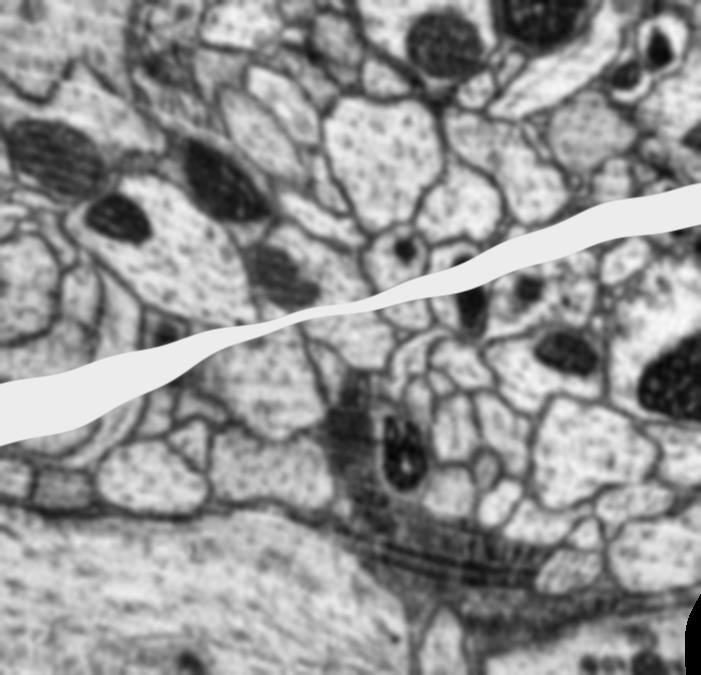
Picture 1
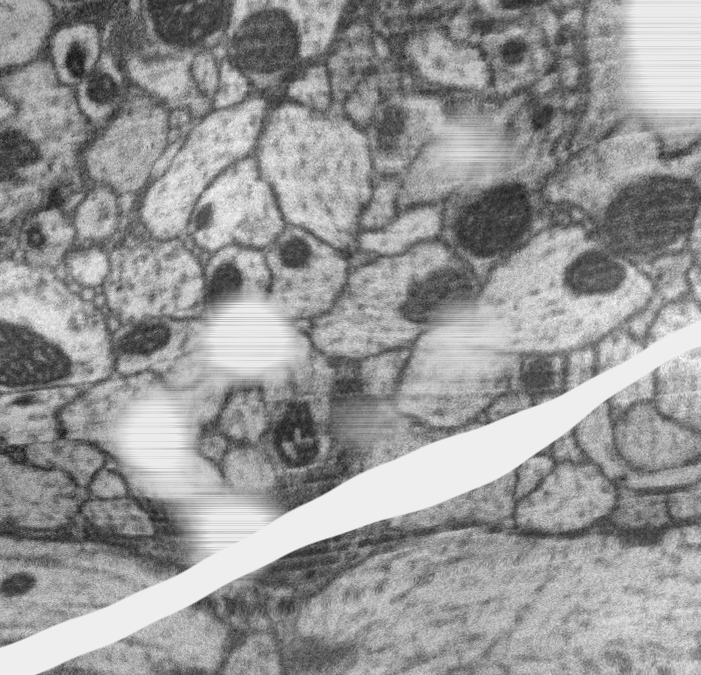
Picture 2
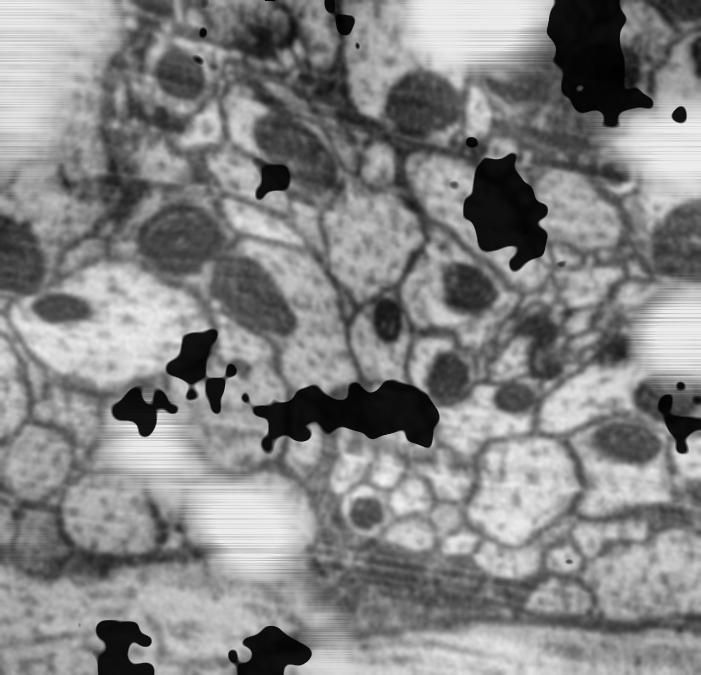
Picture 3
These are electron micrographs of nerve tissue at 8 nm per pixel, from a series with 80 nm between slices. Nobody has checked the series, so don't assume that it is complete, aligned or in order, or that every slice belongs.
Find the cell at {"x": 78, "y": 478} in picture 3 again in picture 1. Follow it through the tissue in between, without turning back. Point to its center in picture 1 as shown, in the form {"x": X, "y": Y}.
{"x": 143, "y": 477}

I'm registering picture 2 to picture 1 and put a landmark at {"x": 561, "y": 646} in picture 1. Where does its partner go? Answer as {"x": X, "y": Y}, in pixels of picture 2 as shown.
{"x": 115, "y": 574}

